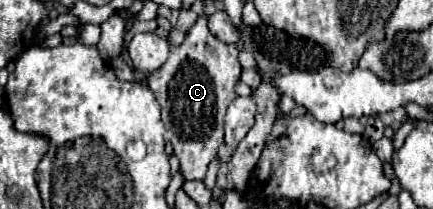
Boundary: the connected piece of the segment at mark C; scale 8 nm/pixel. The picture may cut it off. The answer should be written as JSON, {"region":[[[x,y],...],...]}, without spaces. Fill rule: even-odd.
{"region":[[[199,17],[187,31],[185,43],[171,47],[167,63],[149,77],[149,87],[161,105],[161,119],[167,129],[165,139],[173,145],[187,181],[205,177],[207,165],[223,143],[225,111],[237,97],[233,87],[241,75],[237,53],[237,47],[229,47],[209,33],[207,17]]]}

